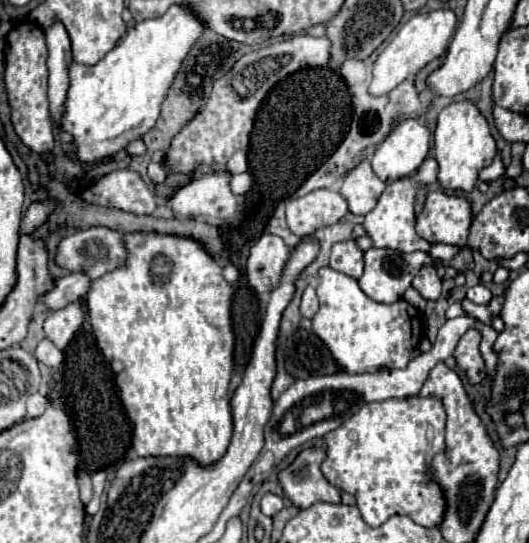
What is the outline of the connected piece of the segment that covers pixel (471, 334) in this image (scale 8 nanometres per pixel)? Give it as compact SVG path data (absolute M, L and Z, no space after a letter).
M469 328L461 336L461 340L455 348L455 354L453 354L457 368L463 372L467 382L473 386L481 384L481 380L485 380L485 376L487 376L485 362L479 352L479 340L481 340L481 334L475 328Z

